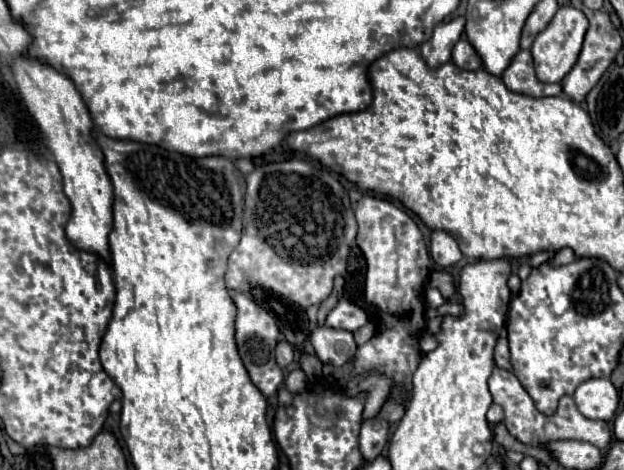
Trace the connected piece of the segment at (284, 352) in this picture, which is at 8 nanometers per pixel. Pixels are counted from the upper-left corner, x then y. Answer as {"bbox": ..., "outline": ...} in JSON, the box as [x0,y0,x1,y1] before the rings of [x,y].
{"bbox":[277,340,293,370],"outline":[[[281,340],[277,344],[277,364],[279,364],[279,368],[285,370],[291,362],[293,362],[293,348],[285,340]]]}

